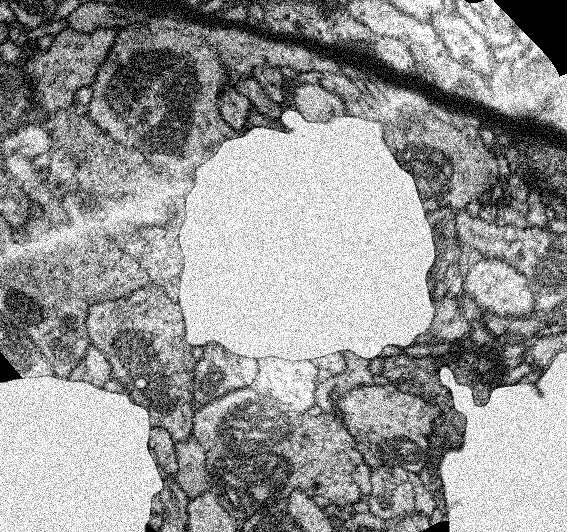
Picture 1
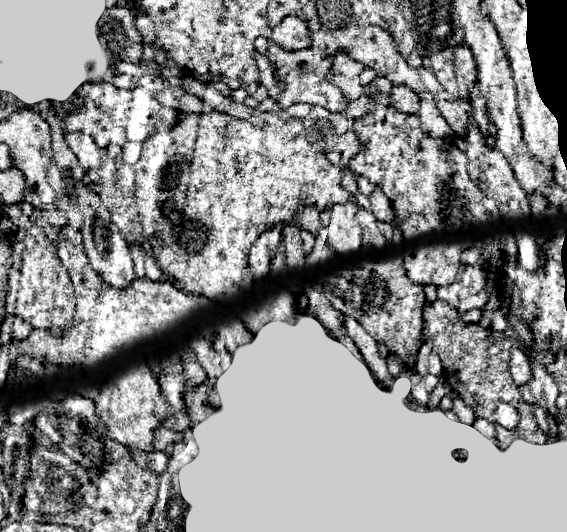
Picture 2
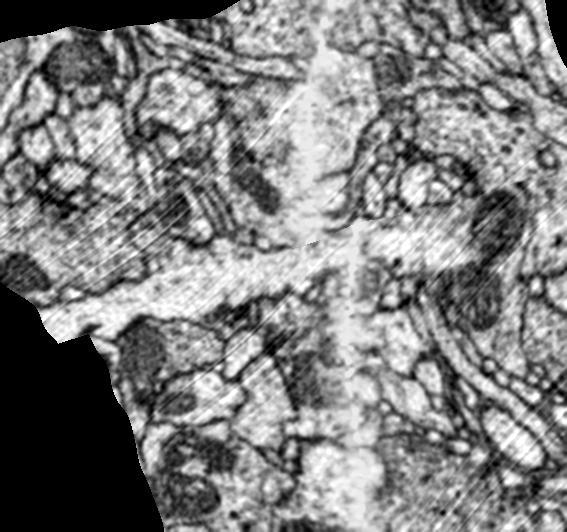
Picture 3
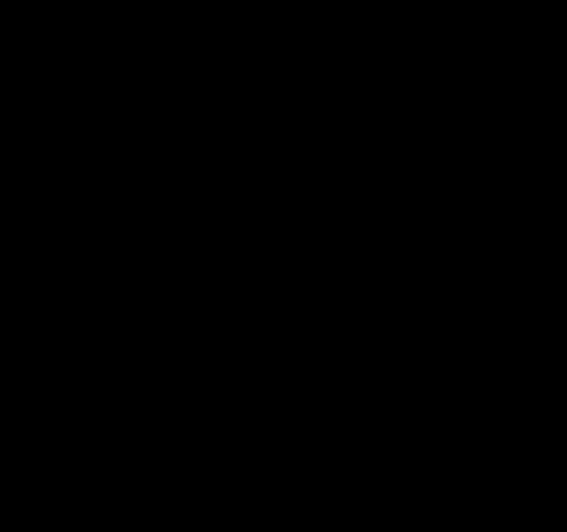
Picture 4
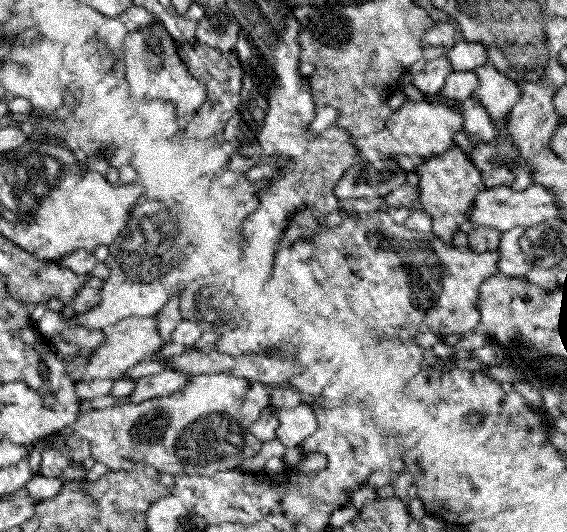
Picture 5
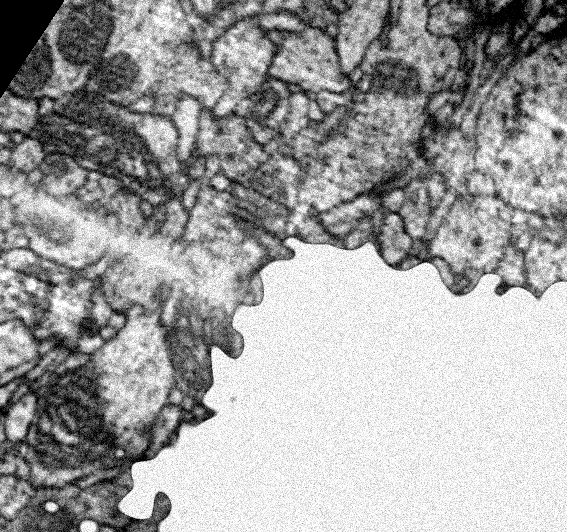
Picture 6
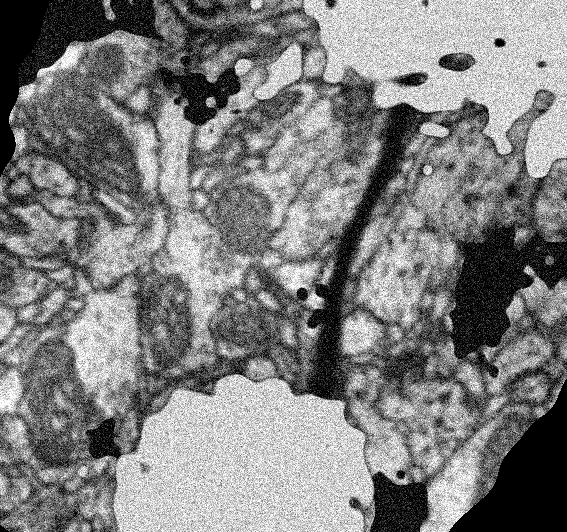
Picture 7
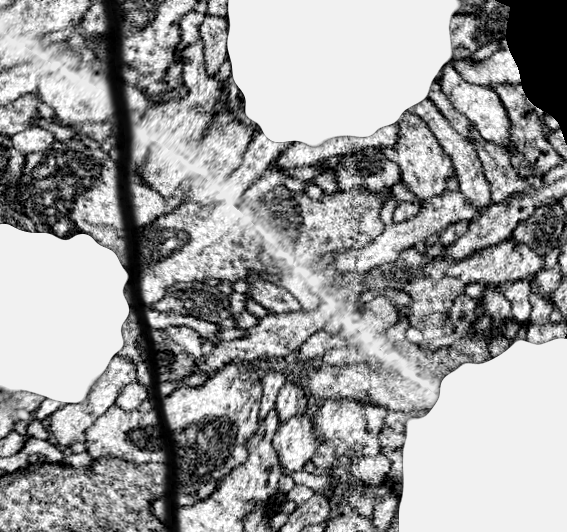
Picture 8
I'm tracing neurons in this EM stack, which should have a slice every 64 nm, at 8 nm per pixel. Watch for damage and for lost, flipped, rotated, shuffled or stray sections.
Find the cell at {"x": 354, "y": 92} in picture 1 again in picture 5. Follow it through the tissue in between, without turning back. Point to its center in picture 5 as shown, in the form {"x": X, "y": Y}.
{"x": 265, "y": 429}

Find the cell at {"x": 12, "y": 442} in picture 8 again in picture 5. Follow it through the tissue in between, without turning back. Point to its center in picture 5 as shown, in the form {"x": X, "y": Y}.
{"x": 16, "y": 477}

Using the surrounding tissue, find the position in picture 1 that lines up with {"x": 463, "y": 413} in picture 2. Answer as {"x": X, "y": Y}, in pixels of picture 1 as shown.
{"x": 563, "y": 210}

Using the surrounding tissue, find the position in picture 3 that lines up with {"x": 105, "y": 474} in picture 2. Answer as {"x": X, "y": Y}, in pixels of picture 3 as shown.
{"x": 240, "y": 480}

